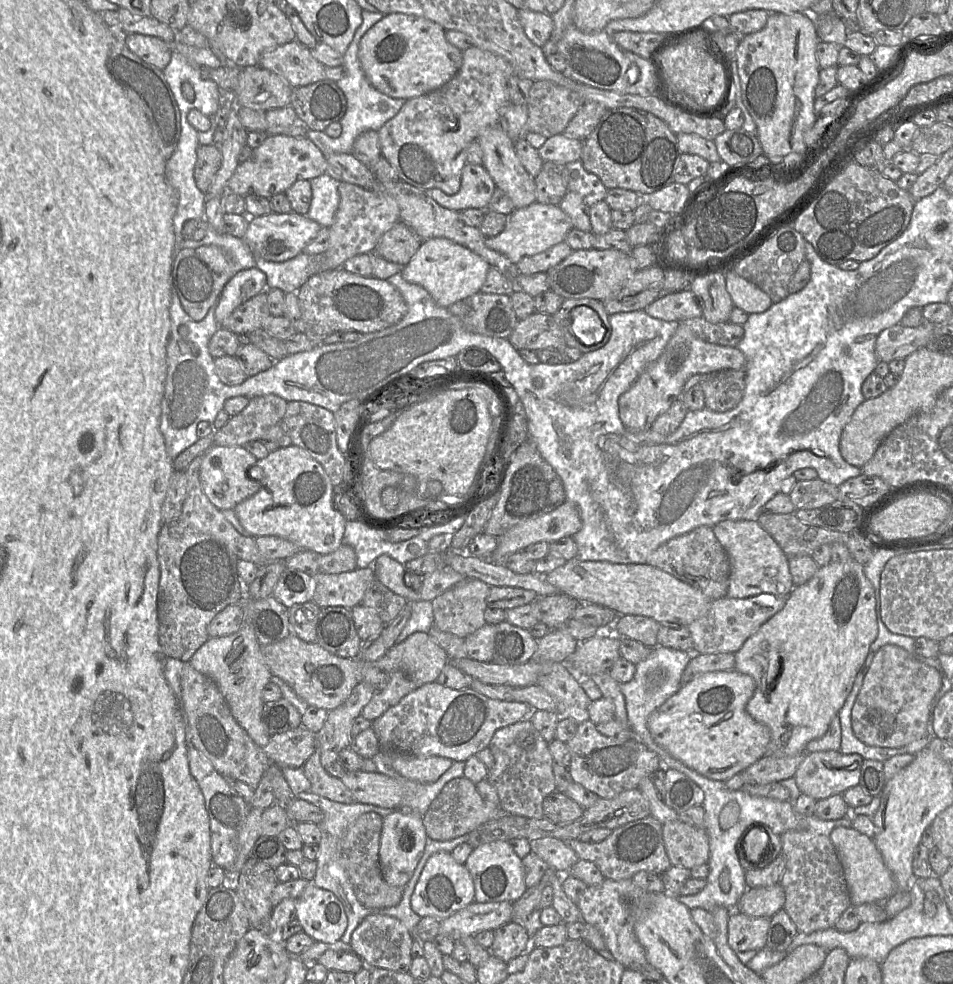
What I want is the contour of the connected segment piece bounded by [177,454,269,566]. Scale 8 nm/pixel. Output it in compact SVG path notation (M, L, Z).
M204 454L197 456L186 468L187 495L183 504L182 513L179 520L185 527L203 534L208 534L224 543L239 559L253 562L257 566L266 563L265 558L257 548L255 538L241 535L224 517L222 512L216 508L206 494L203 492L200 482L200 466Z

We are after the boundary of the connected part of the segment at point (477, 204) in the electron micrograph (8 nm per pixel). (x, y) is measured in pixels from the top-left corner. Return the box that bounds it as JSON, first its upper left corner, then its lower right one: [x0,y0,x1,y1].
[426,163,496,212]

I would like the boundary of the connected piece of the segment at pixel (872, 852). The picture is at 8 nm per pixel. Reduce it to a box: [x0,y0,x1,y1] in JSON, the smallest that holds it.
[830,826,896,905]

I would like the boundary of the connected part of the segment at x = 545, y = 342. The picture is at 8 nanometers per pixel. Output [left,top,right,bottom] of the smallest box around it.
[508,312,567,350]

